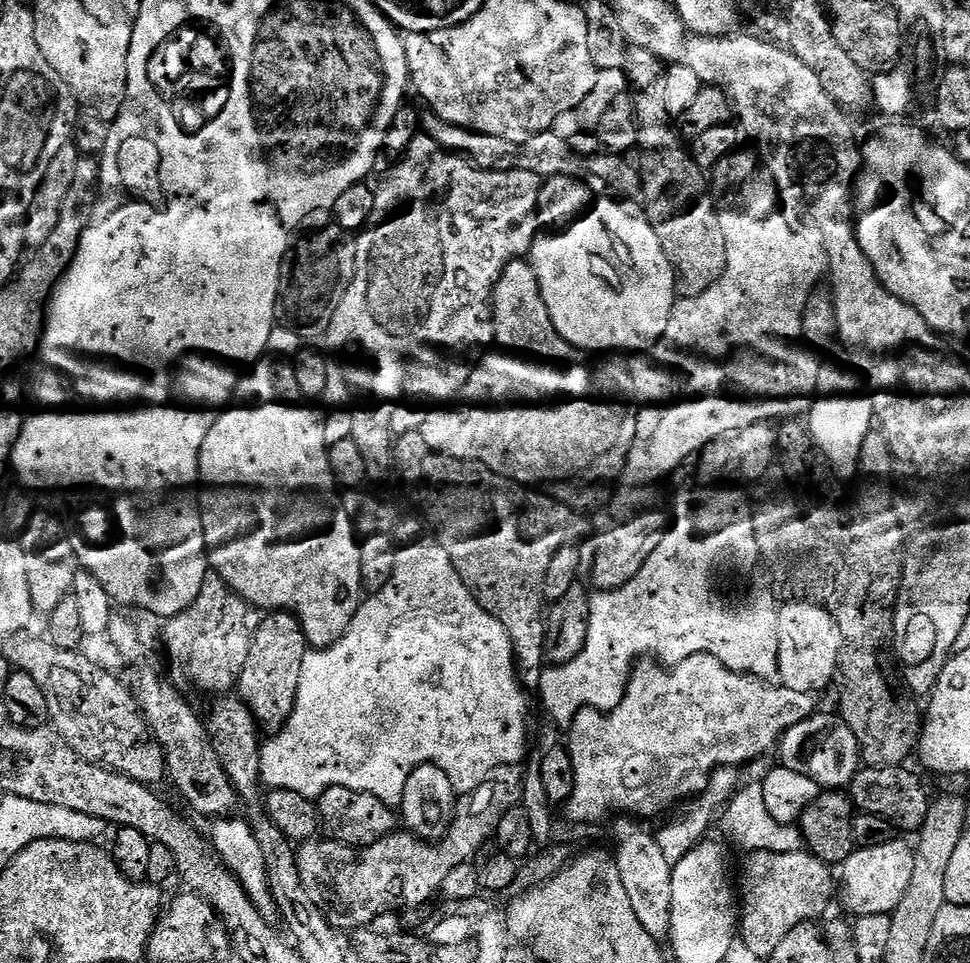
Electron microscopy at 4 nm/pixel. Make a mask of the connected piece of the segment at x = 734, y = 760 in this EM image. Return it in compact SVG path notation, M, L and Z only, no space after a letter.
M705 652L691 655L690 658L684 659L671 668L650 658L643 659L635 665L630 674L625 696L620 700L616 708L611 709L609 712L599 708L584 708L577 712L570 727L567 729L568 741L566 741L566 747L574 766L574 788L566 805L567 811L577 812L582 823L592 824L595 820L606 819L611 812L620 812L616 814L641 812L644 816L652 816L655 812L660 812L663 808L670 807L675 800L685 799L684 801L687 801L708 787L708 781L711 780L713 772L725 768L741 767L740 764L750 762L764 755L771 748L773 751L773 748L779 743L780 737L784 735L784 732L790 726L804 724L809 717L819 711L820 698L821 695L817 692L798 692L797 690L790 690L789 687L781 684L766 683L756 676L730 671L724 663L719 662L718 658L714 658L713 655L708 655Z

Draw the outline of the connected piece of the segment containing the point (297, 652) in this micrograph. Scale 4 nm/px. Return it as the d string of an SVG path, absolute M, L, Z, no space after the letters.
M272 610L256 630L251 633L253 645L242 670L238 695L252 712L252 717L265 733L275 734L288 723L298 698L298 674L302 658L310 650L300 619L291 612Z

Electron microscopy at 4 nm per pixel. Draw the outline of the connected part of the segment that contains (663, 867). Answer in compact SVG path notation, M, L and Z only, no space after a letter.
M620 818L616 824L616 836L620 839L620 845L614 849L614 857L617 868L621 874L621 882L630 896L631 905L638 914L638 919L645 926L650 934L657 938L668 936L668 927L670 926L670 902L672 901L672 870L673 865L666 858L666 854L656 843L655 835L643 832L636 824L631 824L631 819Z

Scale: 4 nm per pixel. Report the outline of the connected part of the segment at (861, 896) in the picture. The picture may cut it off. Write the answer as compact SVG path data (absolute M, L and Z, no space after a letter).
M897 838L882 846L856 848L838 868L838 904L845 908L849 917L866 914L892 915L892 911L906 898L914 878L916 853L913 845L903 844Z

